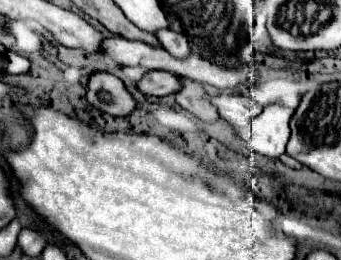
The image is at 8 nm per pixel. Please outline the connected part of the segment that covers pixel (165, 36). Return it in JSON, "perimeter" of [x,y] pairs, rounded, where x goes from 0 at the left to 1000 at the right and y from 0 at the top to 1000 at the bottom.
{"perimeter":[[[469,112],[457,127],[463,158],[475,165],[475,181],[504,212],[504,219],[551,219],[557,212],[557,181],[551,181],[551,158],[534,127],[510,127],[504,112]]]}

